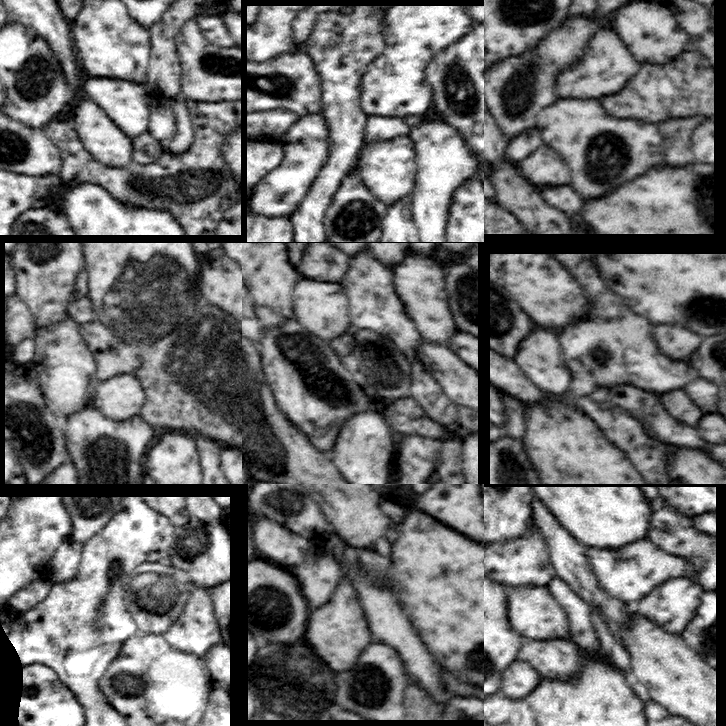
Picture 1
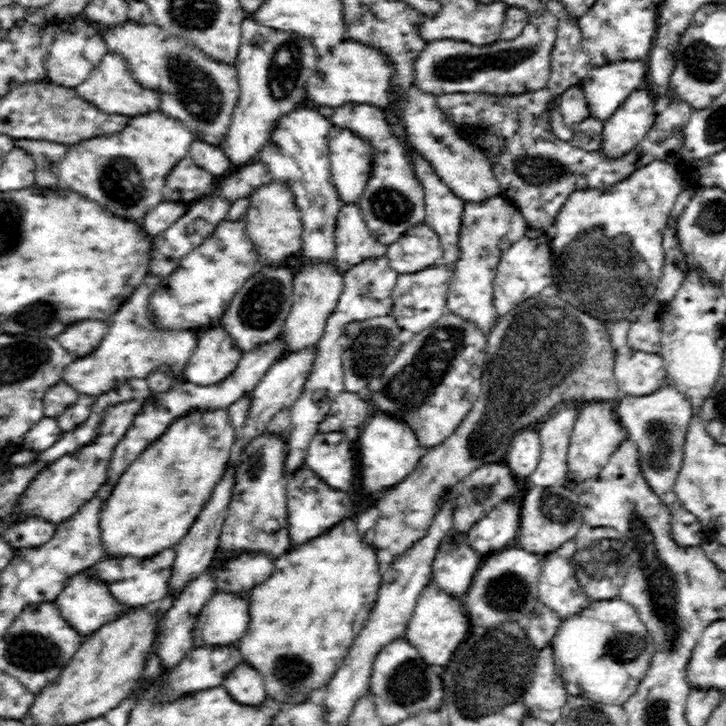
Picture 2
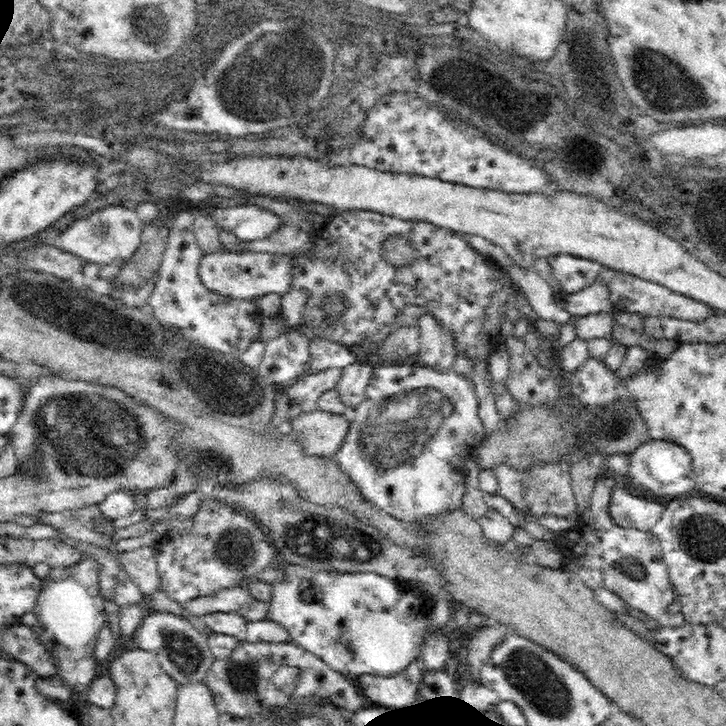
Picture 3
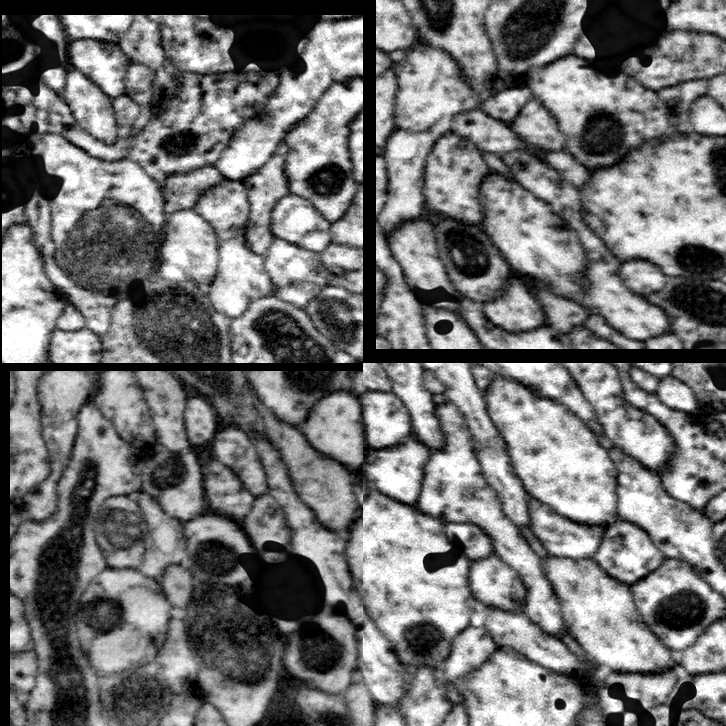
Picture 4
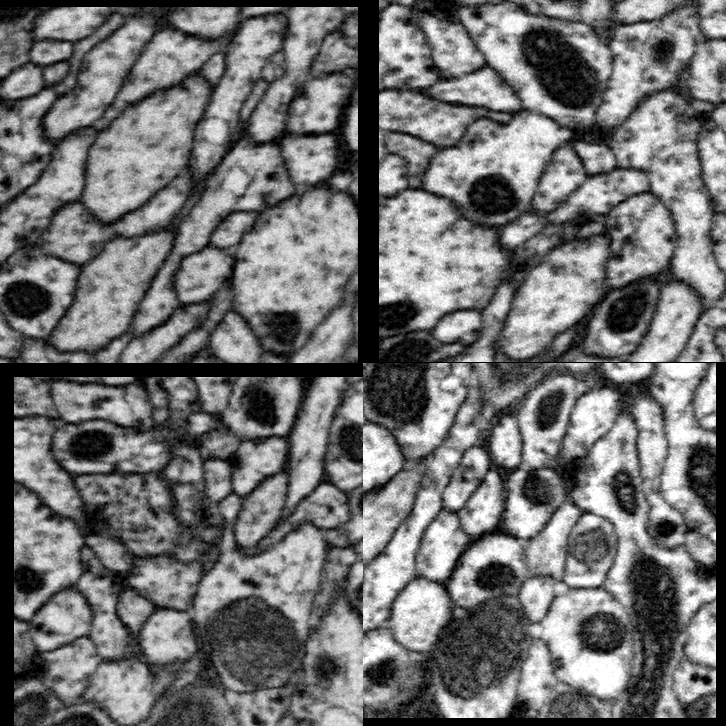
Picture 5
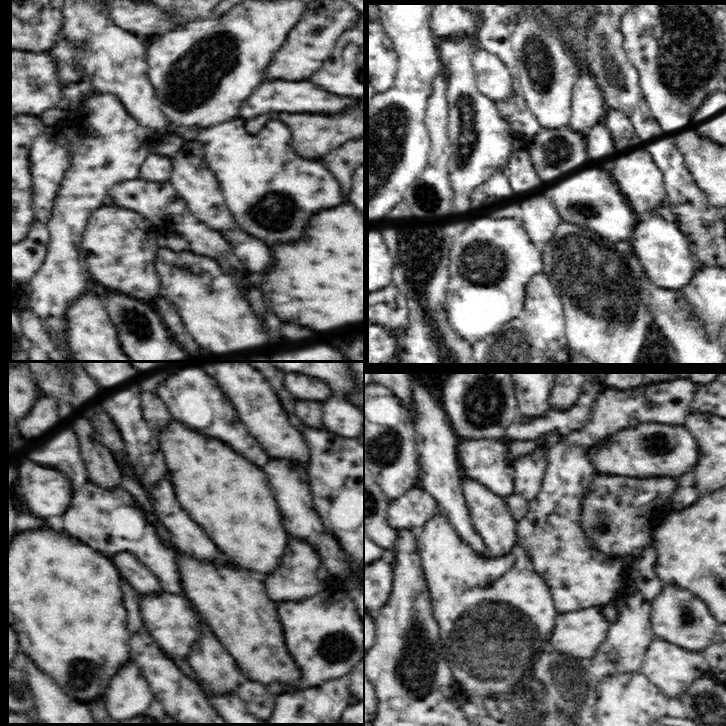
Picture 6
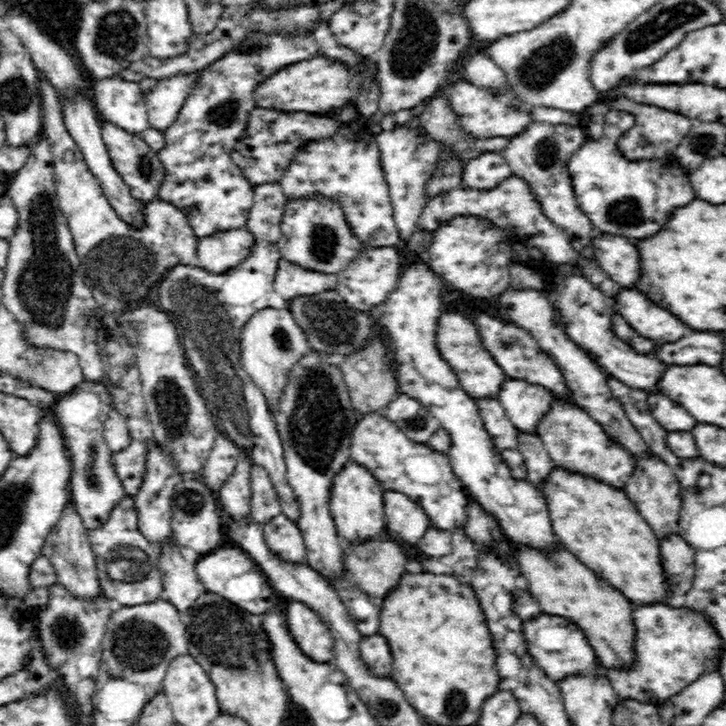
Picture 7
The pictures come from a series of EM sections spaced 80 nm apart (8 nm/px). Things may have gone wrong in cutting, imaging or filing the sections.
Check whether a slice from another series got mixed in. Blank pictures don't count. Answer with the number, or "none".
3

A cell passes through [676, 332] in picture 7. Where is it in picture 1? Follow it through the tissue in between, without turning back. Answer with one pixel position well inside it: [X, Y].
[678, 342]

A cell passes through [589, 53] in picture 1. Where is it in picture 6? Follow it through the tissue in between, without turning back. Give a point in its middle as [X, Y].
[295, 97]

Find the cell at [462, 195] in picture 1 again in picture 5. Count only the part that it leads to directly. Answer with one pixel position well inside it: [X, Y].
[641, 230]

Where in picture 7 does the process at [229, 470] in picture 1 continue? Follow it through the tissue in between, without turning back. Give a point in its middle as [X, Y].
[223, 462]

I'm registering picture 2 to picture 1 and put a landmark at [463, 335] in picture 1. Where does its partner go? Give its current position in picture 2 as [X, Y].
[284, 334]

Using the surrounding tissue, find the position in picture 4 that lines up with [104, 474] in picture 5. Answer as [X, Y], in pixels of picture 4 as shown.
[256, 74]

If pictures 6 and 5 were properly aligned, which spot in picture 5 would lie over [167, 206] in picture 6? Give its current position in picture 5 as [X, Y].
[589, 197]

